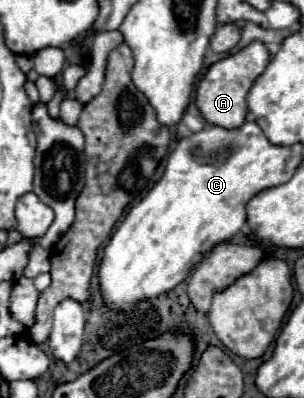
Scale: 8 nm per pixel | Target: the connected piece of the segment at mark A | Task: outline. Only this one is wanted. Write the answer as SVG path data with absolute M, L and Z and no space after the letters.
M253 41L247 47L243 47L241 51L223 57L221 61L213 63L207 73L201 77L197 91L195 91L195 105L201 111L201 115L205 117L207 123L223 127L223 129L237 129L245 123L245 115L247 115L247 103L245 103L245 95L249 91L249 87L255 83L255 79L265 71L267 63L269 63L269 53L265 49L265 45L261 41Z

